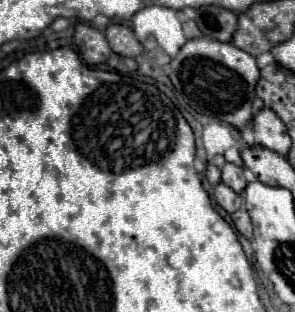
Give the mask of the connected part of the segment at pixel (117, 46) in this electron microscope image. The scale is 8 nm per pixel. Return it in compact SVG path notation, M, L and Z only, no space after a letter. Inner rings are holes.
M111 24L105 32L107 42L111 46L113 52L117 52L119 56L129 56L129 58L137 58L143 54L143 46L137 40L137 36L133 34L133 30L129 26L123 24Z

